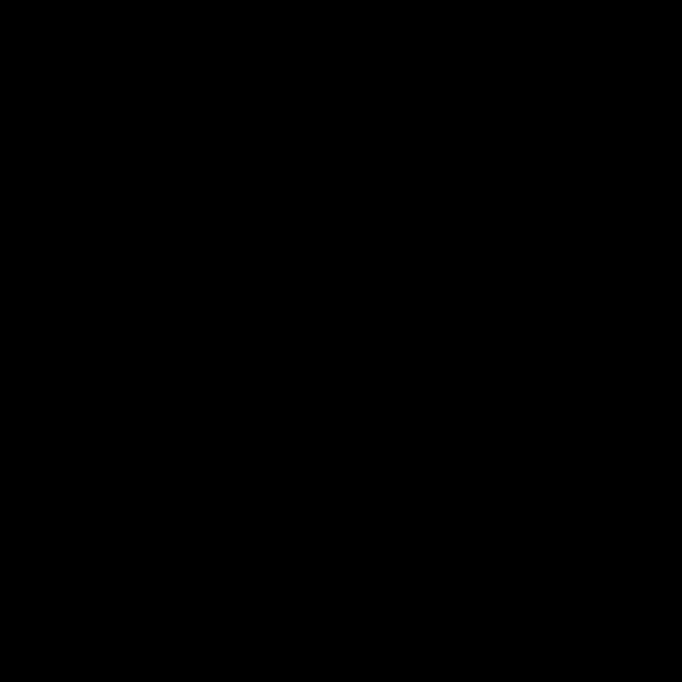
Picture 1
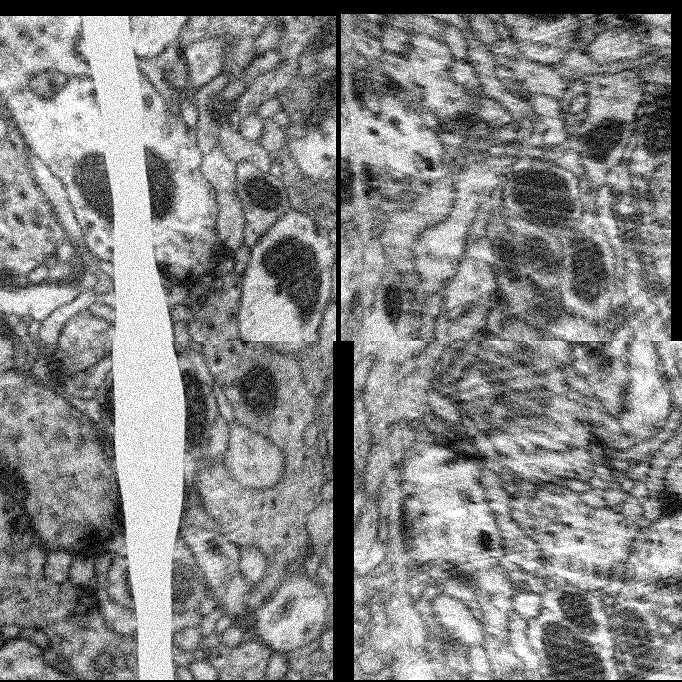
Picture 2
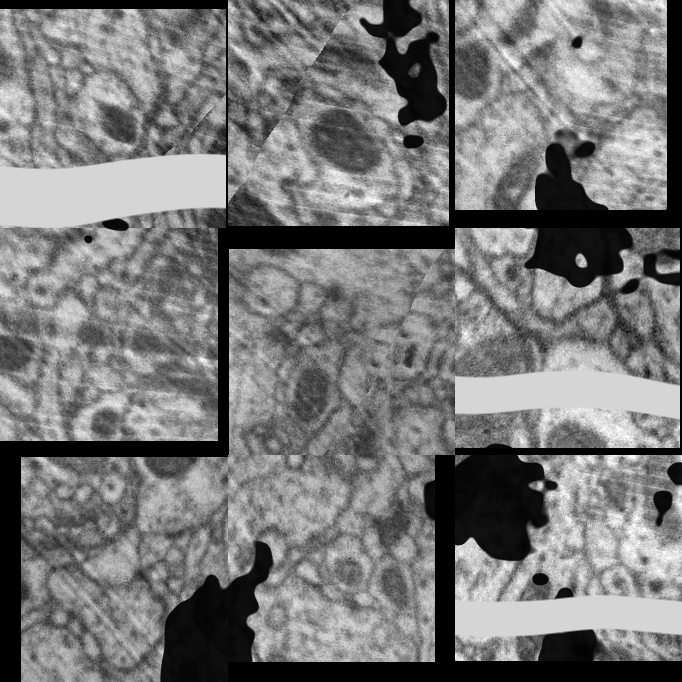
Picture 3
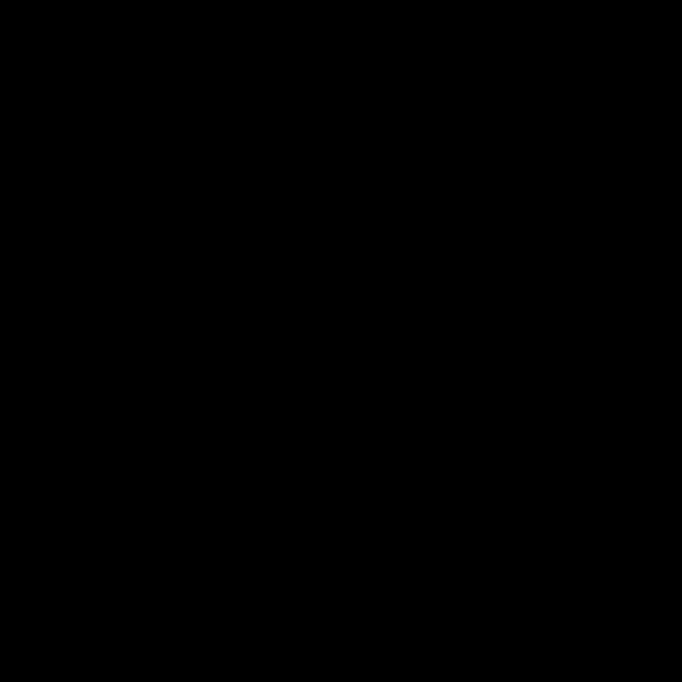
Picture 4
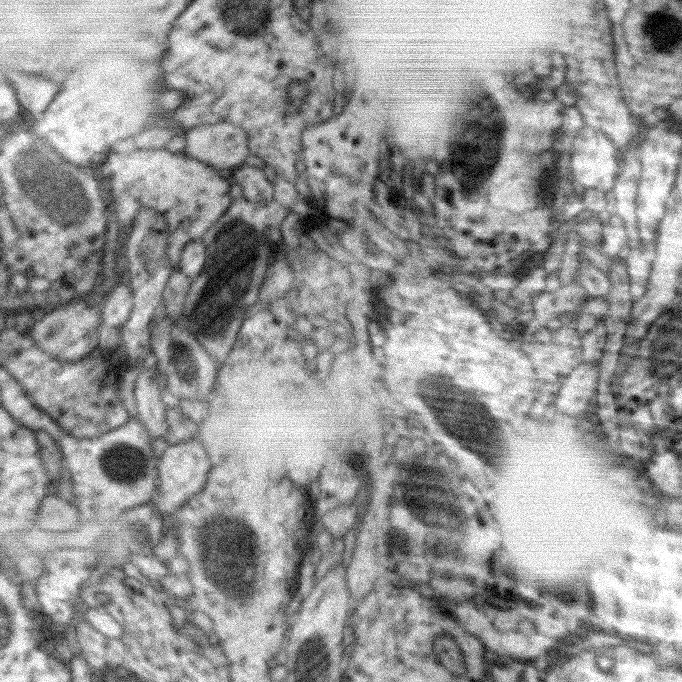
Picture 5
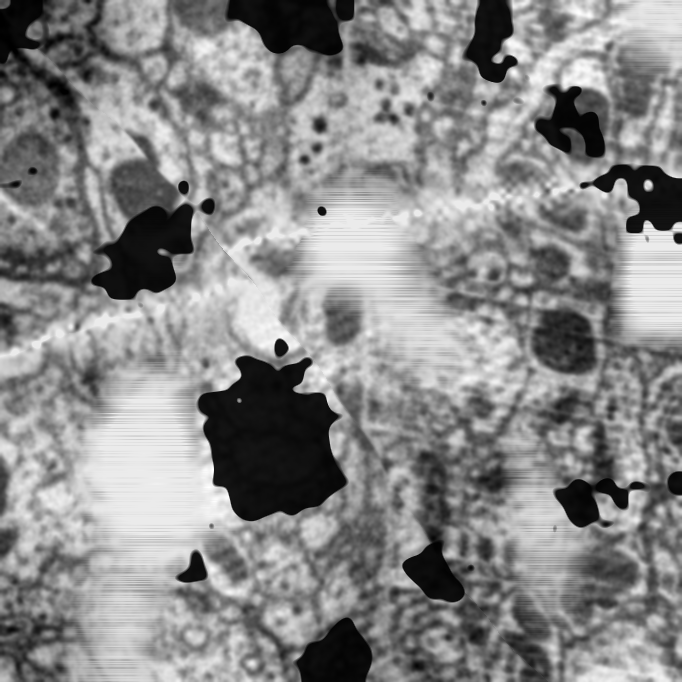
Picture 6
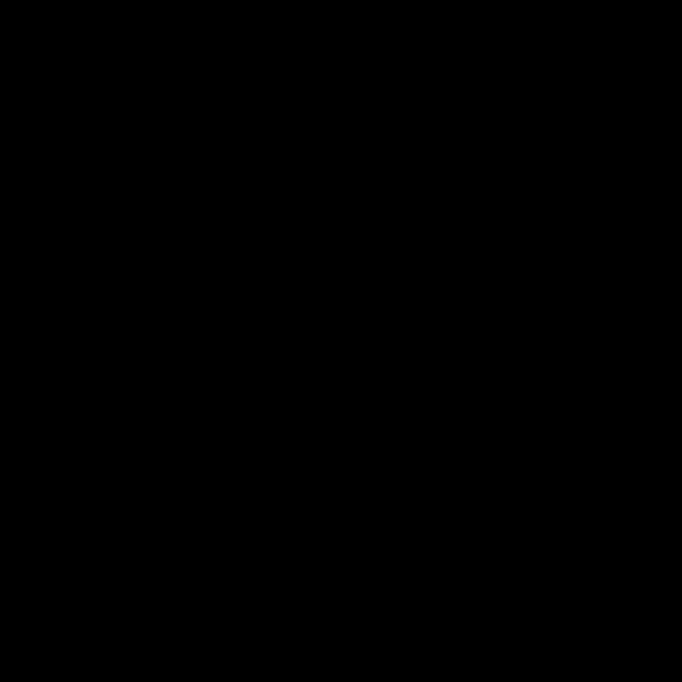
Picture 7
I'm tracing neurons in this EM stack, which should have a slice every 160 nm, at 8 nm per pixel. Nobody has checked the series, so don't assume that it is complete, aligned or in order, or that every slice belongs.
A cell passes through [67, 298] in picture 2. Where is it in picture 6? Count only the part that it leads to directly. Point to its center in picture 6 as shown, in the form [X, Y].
[46, 298]

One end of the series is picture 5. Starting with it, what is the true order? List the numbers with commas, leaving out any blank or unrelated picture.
5, 3, 6, 2

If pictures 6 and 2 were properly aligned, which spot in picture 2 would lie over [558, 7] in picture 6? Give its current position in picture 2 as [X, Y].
[585, 45]

